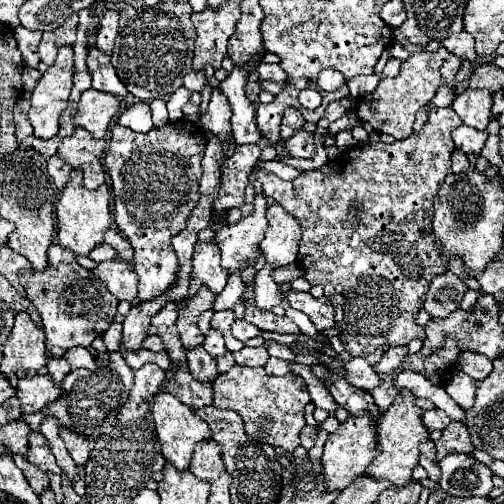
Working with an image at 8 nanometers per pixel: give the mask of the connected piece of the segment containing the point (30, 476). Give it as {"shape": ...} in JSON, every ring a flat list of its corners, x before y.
{"shape":[[15,454,13,458,15,458,15,464,21,468,21,472,25,474,25,478,29,480,29,484,31,484,31,488,33,488,35,494,41,494,45,488,49,488,49,478,47,478,47,474,43,470,35,468,35,464,31,464,21,454]]}

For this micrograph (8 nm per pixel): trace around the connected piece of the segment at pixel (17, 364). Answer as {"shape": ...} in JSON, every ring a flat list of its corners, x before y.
{"shape":[[27,310,17,312,15,326,5,344,1,346,1,352,1,372,7,374,7,378,15,376,15,372,19,370,39,370,47,364,43,328,29,318]]}

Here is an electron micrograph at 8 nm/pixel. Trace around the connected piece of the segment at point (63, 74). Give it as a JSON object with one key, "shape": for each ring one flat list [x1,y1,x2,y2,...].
{"shape":[[73,46,59,48,55,64,41,76,31,96,29,120,37,138,53,138,59,132,59,116,67,108,73,88]]}

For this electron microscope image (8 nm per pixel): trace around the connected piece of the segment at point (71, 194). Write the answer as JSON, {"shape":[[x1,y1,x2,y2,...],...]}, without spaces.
{"shape":[[73,170,65,188,59,194,55,204,55,218,57,218,57,238,63,248,69,248,73,254,87,256,99,242,103,242,103,232,111,224,109,216,109,188,103,184,95,192,83,186,83,172]]}

